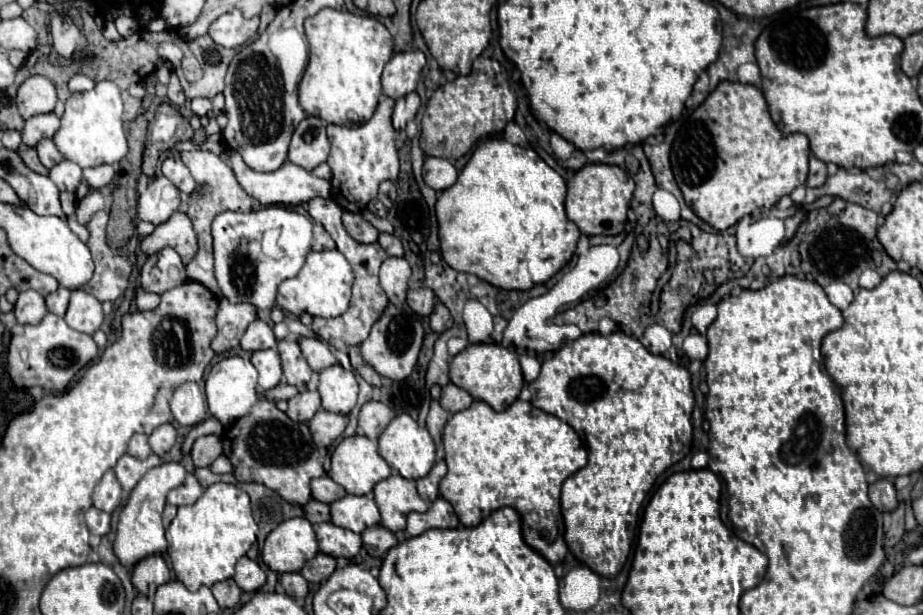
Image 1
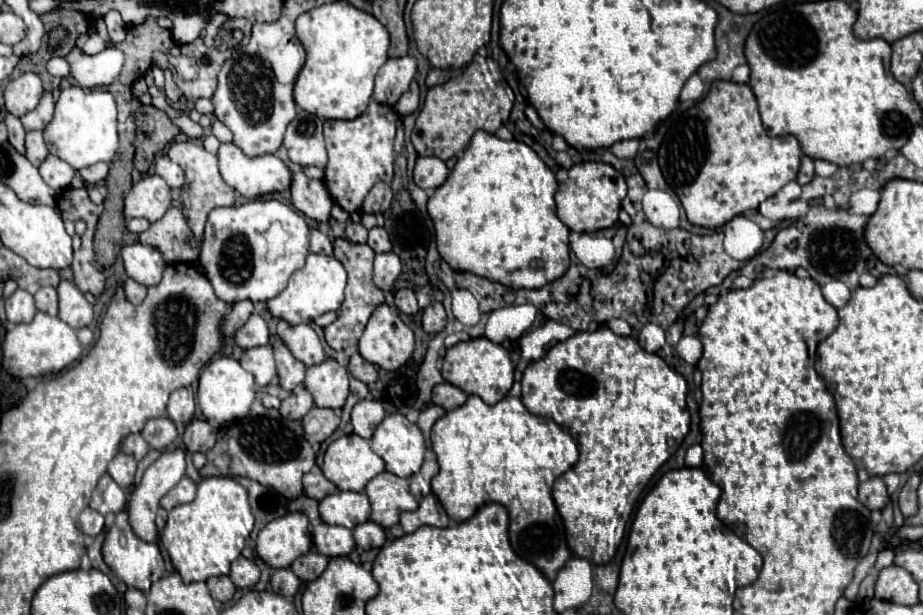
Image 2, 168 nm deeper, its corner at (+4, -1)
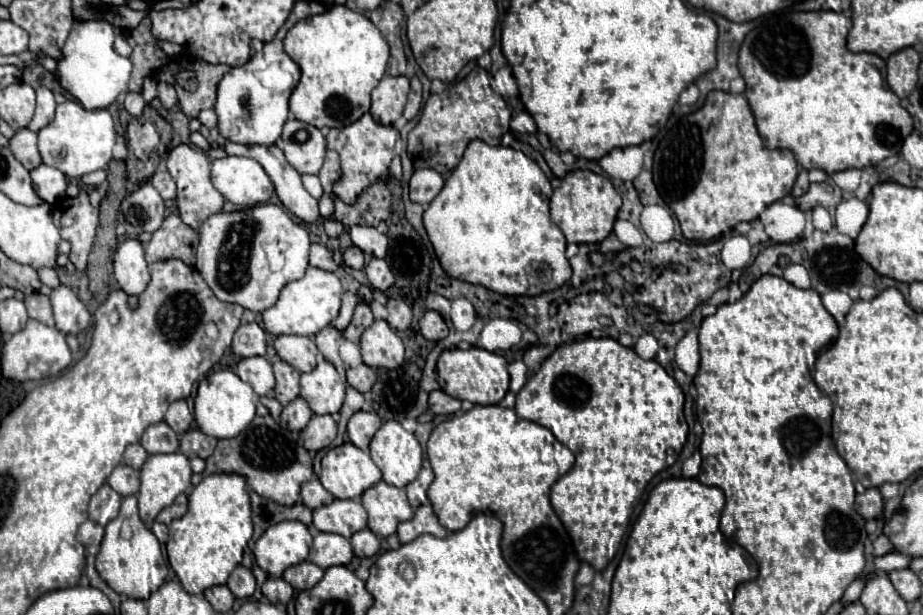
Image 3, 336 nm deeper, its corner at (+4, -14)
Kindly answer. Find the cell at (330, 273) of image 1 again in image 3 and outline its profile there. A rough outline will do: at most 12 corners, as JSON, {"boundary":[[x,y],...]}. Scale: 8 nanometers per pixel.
{"boundary":[[309,267],[263,311],[273,335],[317,335],[337,319],[341,281]]}

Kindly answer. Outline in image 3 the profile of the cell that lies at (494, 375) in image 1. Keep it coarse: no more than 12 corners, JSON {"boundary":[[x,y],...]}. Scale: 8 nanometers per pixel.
{"boundary":[[481,347],[447,349],[439,387],[479,405],[509,391],[505,357]]}

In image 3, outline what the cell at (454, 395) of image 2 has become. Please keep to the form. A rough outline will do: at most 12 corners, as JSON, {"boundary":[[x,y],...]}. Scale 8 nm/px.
{"boundary":[[437,389],[429,393],[433,415],[453,415],[461,401]]}

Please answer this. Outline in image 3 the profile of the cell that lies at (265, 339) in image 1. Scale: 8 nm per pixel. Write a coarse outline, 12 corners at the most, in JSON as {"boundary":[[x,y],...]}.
{"boundary":[[241,325],[233,337],[239,357],[265,355],[265,331]]}

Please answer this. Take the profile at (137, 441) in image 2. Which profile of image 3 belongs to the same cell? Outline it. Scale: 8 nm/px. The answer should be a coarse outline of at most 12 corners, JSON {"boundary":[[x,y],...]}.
{"boundary":[[139,443],[125,449],[123,463],[141,469],[147,453]]}

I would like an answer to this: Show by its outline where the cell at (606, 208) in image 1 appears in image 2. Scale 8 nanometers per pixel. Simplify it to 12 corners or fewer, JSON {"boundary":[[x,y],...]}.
{"boundary":[[581,162],[555,194],[573,232],[617,222],[625,178],[605,162]]}

